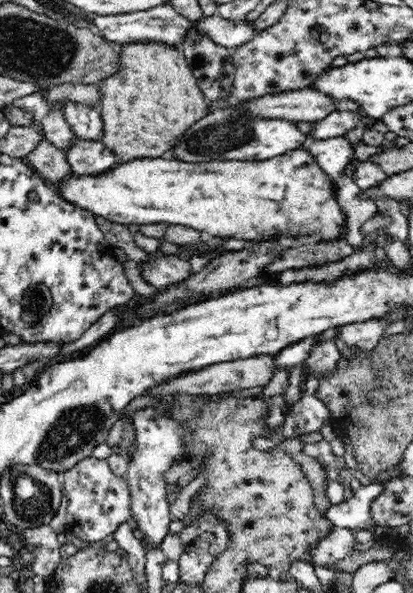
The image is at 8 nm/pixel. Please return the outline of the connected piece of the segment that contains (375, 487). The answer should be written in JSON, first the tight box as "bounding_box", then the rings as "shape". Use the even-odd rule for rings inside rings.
{"bounding_box":[325,482,395,541],"shape":[[[373,482],[361,485],[348,501],[331,504],[325,512],[325,518],[334,526],[345,529],[370,530],[375,534],[375,540],[381,541],[391,538],[395,533],[390,527],[377,525],[370,516],[371,501],[377,499],[385,489],[385,482]]]}

